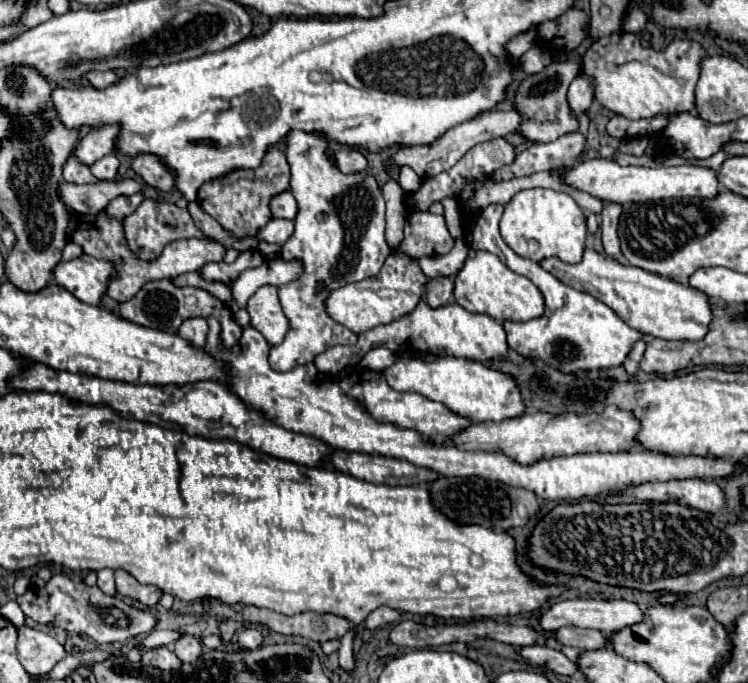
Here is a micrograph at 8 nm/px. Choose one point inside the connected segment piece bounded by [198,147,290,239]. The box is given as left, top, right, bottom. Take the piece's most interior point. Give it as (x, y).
(240, 202)

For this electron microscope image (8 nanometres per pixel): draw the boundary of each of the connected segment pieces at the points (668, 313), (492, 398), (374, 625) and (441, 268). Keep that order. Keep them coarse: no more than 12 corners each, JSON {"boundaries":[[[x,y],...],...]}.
{"boundaries":[[[594,249],[542,269],[666,341],[702,341],[712,299]],[[458,357],[404,359],[392,389],[474,423],[526,413],[516,379]],[[378,607],[366,617],[364,627],[372,631],[400,619],[398,611]],[[458,239],[448,255],[420,259],[430,279],[454,279],[460,273],[468,243]]]}

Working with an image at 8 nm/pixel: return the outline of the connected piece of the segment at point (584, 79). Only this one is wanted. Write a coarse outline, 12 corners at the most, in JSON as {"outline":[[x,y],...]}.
{"outline":[[580,73],[568,89],[574,115],[594,101],[594,79]]}

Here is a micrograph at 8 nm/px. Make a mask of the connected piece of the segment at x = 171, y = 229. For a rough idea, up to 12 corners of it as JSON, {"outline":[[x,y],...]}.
{"outline":[[144,199],[124,217],[130,249],[156,259],[176,239],[204,237],[186,209]]}

